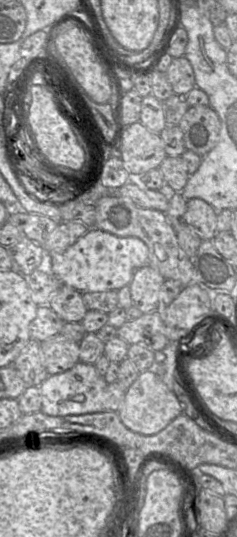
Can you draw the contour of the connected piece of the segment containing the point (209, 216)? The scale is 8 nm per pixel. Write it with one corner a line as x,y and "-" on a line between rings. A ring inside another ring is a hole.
199,198
186,202
185,224
194,231
201,240
212,240
217,231
217,214
212,206

